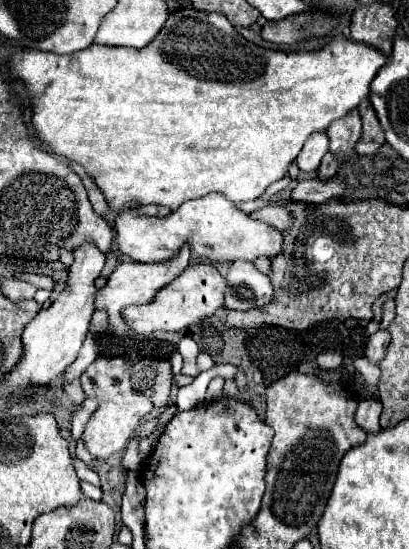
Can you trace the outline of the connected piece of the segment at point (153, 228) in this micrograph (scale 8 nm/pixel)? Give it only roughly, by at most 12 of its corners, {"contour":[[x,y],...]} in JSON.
{"contour":[[221,194],[165,218],[117,212],[117,250],[215,262],[275,258],[281,232]]}

